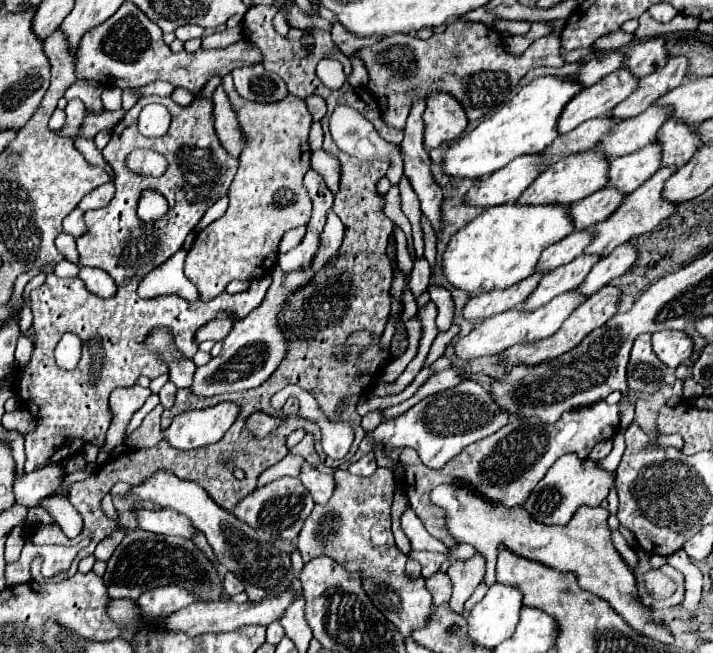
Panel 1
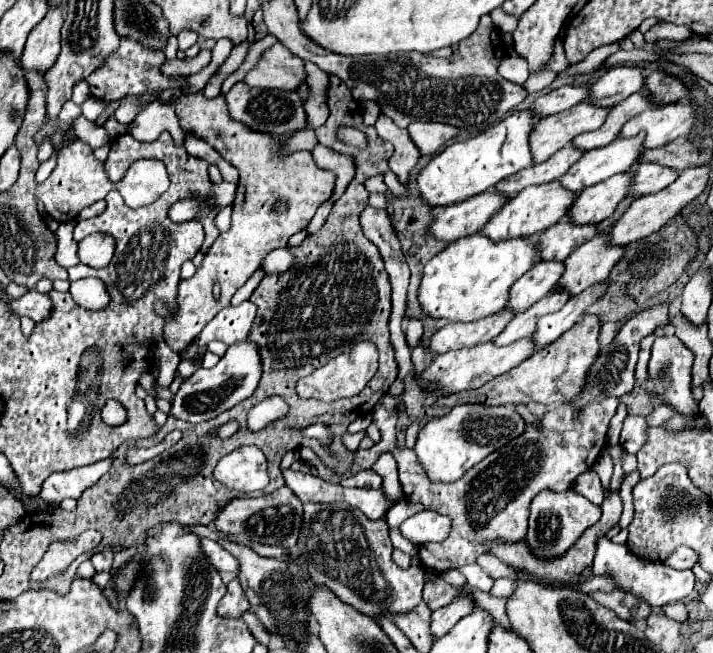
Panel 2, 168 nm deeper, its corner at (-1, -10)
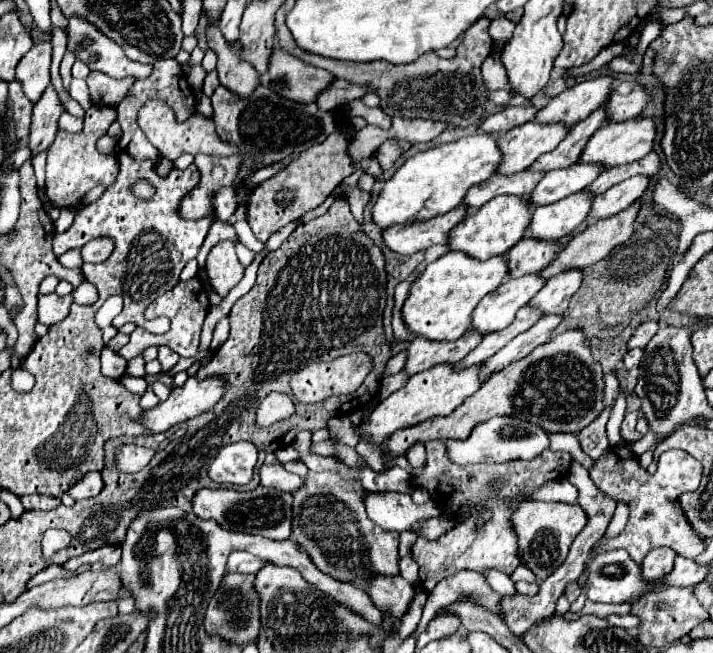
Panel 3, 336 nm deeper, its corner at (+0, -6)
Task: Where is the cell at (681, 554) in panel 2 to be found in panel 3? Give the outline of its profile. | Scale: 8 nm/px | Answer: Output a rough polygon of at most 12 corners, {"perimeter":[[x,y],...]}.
{"perimeter":[[656,548],[640,562],[642,578],[656,580],[674,568],[676,552]]}

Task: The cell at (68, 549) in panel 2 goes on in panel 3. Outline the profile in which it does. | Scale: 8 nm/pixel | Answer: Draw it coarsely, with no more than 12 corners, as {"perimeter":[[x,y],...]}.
{"perimeter":[[48,530],[42,538],[44,558],[52,556],[70,534],[64,530]]}

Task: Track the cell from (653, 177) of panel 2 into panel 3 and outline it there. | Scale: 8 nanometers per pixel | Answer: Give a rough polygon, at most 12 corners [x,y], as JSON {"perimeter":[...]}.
{"perimeter":[[632,176],[592,200],[586,222],[616,216],[650,184]]}

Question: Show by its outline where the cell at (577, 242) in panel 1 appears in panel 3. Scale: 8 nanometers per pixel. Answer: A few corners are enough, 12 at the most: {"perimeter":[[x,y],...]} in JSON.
{"perimeter":[[536,274],[508,278],[472,312],[472,332],[512,324],[544,286]]}

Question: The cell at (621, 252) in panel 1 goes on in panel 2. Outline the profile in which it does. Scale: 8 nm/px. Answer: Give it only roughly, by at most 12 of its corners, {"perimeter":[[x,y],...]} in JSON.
{"perimeter":[[605,284],[585,288],[559,312],[539,318],[533,334],[543,348],[581,320],[585,308],[601,298]]}

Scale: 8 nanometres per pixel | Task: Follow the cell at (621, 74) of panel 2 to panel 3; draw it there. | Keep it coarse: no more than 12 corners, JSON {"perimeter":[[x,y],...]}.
{"perimeter":[[612,76],[584,80],[536,114],[574,126],[610,94]]}

